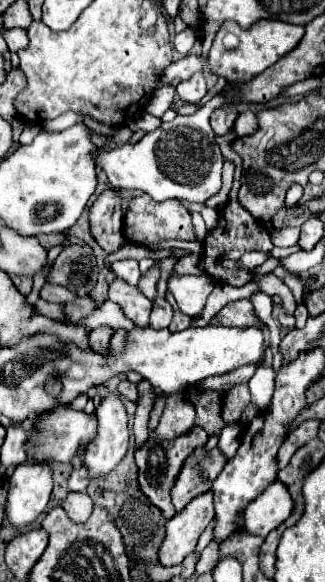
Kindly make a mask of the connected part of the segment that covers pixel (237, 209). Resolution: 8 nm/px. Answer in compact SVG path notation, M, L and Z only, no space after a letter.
M226 133L226 135L216 137L216 142L220 147L224 159L233 162L236 166L233 186L229 193L228 205L220 211L220 221L218 221L218 225L208 233L208 237L206 237L206 241L204 241L204 263L206 263L206 273L214 277L216 281L228 283L228 285L244 285L244 283L248 283L252 277L250 277L250 271L236 267L240 255L242 255L244 251L254 251L254 249L258 249L258 251L268 251L268 249L272 249L274 245L272 245L272 241L270 241L268 231L266 231L244 207L240 207L237 194L241 185L240 179L243 165L241 157L232 150L232 141L234 141L234 133Z

